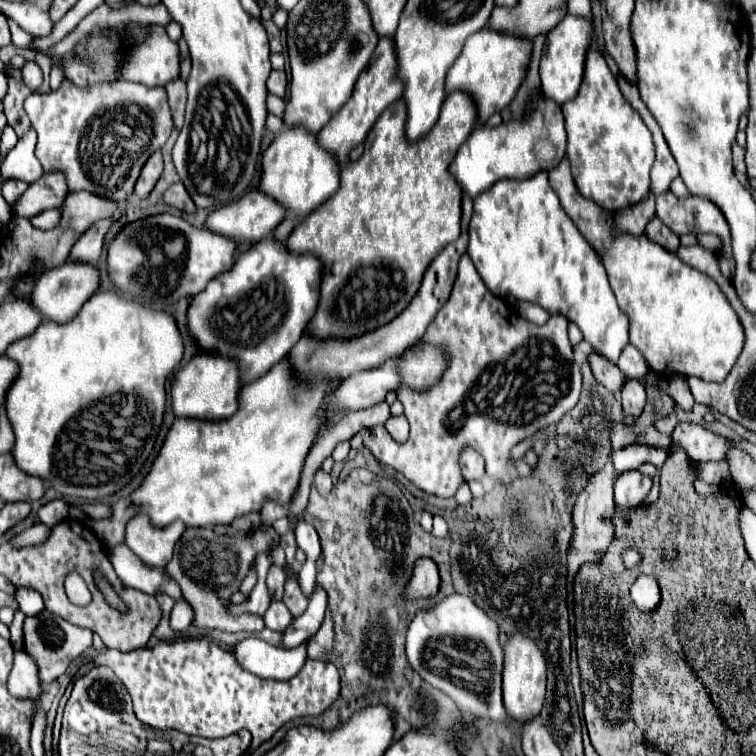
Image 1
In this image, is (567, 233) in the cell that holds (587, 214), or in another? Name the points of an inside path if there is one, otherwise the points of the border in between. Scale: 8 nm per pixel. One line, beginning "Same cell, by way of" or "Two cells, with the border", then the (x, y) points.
Two cells, with the border (555, 191), (555, 194), (559, 197), (562, 209), (565, 209), (565, 212), (573, 220), (574, 225), (578, 226), (578, 229), (600, 257)

